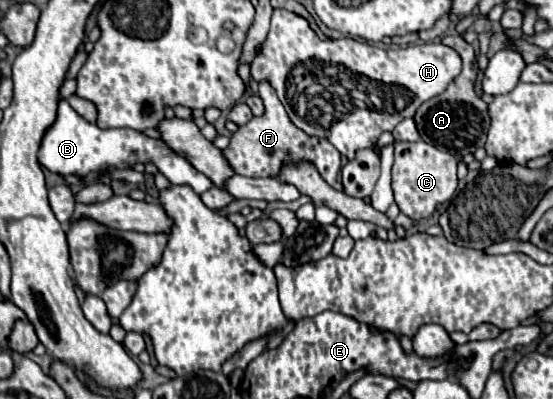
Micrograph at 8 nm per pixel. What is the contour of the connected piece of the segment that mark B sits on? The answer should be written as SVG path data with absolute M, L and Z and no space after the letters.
M60 99L58 103L58 115L56 121L46 129L40 151L38 151L38 161L44 165L48 171L58 173L58 175L88 175L104 167L132 167L134 163L148 163L152 161L160 173L168 177L170 183L174 185L190 185L198 195L208 191L214 183L200 171L194 171L186 159L174 155L168 151L168 147L160 139L150 139L142 135L140 131L134 129L100 129L98 125L88 123L84 117L80 117L66 99Z

